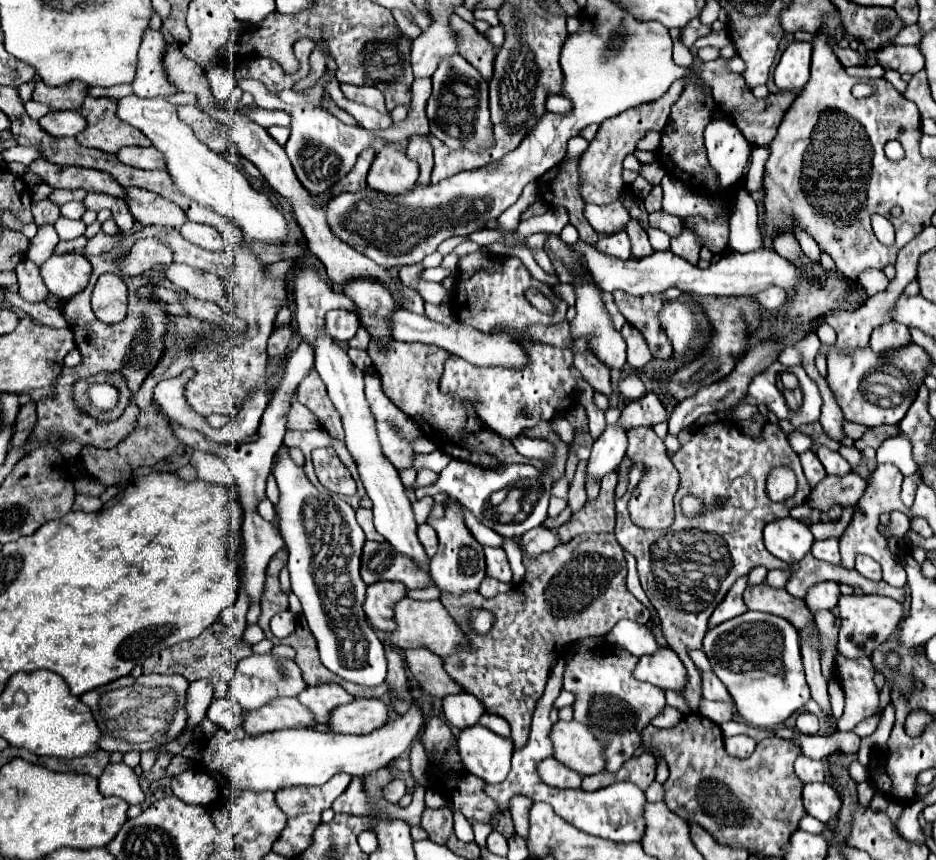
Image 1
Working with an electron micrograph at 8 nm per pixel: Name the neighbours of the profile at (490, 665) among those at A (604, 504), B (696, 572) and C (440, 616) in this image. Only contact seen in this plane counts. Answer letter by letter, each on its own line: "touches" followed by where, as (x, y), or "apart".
A: touches (587, 535)
B: touches (617, 541)
C: touches (456, 627)

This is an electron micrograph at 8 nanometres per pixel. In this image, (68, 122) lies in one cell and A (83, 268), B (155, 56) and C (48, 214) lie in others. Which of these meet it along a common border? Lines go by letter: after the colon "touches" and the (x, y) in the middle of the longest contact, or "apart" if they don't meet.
A: apart
B: apart
C: apart

